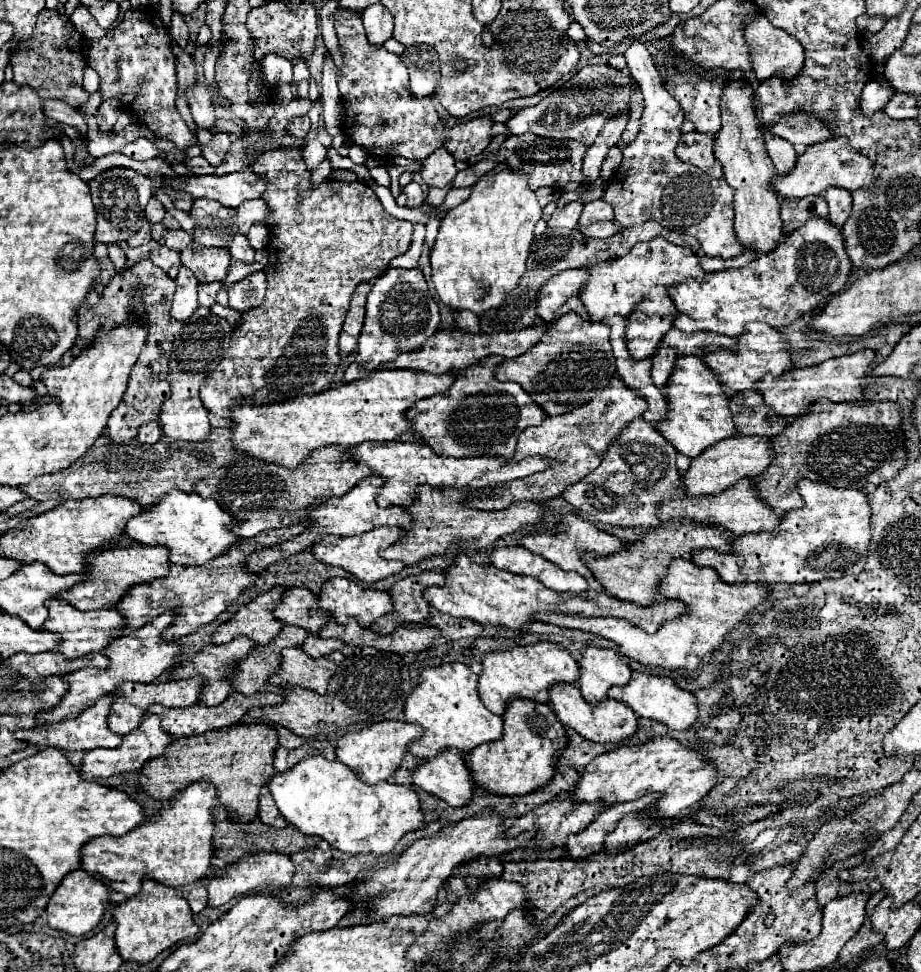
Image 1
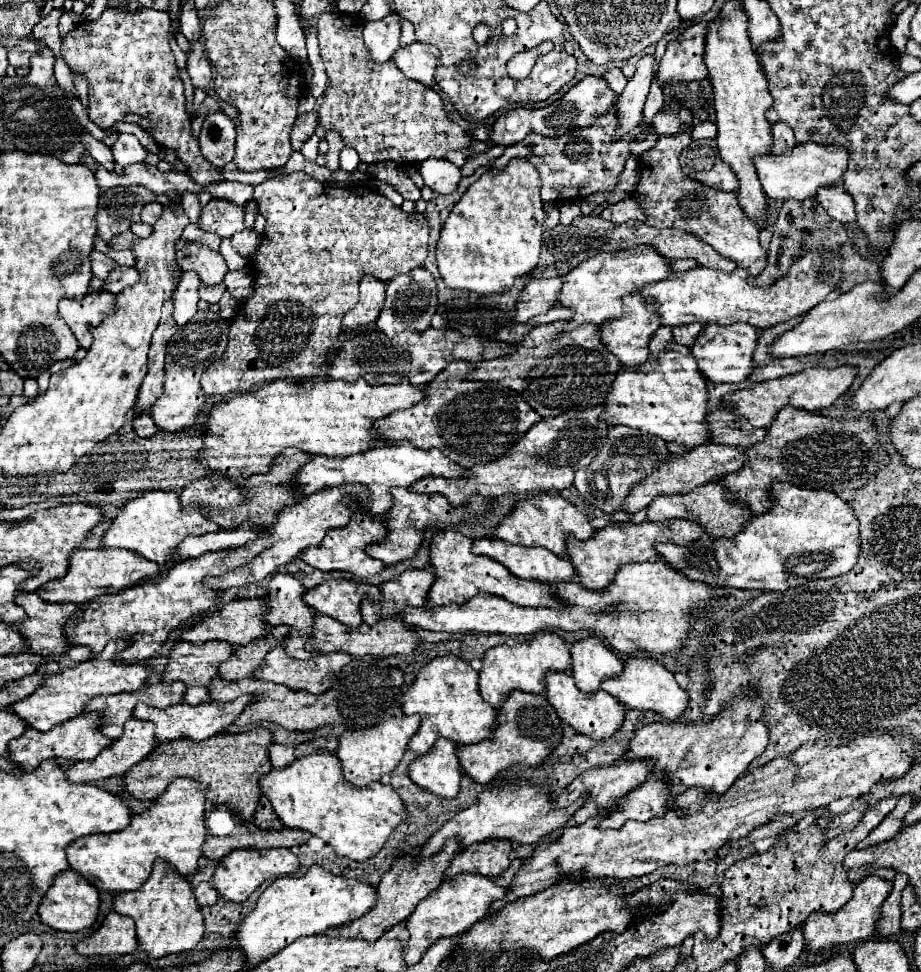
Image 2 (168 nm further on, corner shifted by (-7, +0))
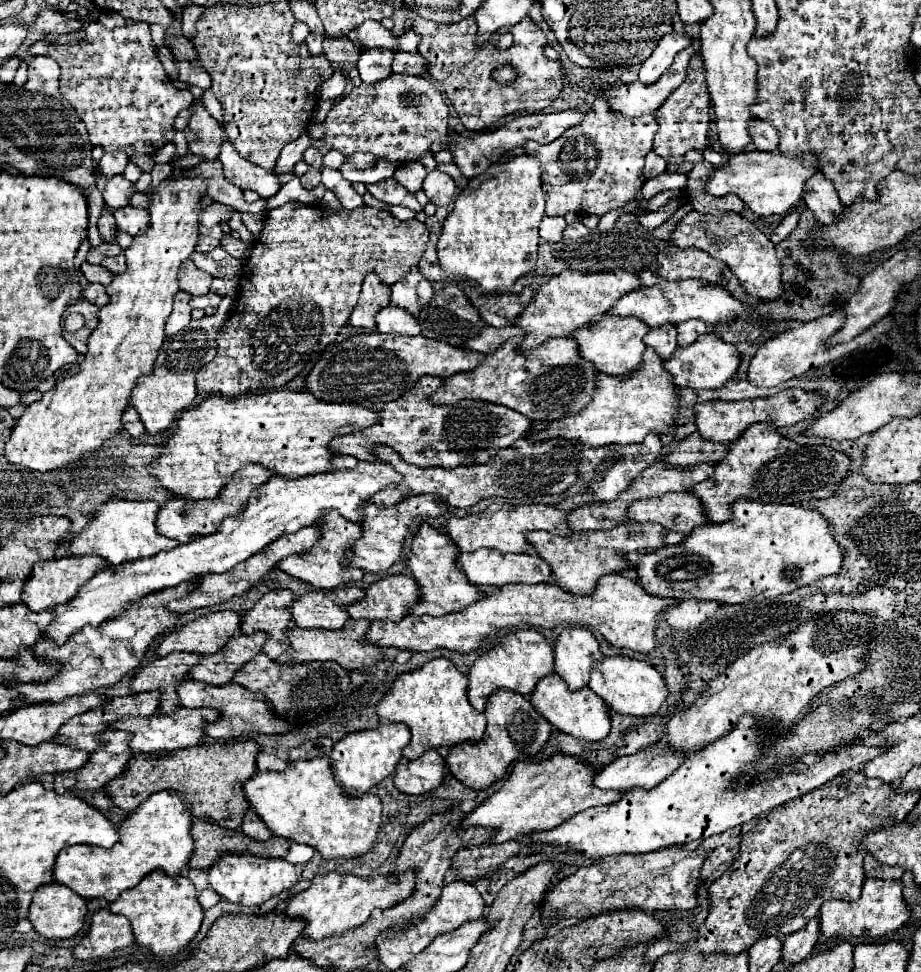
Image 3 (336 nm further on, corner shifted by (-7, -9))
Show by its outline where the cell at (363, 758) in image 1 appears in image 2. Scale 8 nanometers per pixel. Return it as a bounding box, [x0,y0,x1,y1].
[338,717,420,787]

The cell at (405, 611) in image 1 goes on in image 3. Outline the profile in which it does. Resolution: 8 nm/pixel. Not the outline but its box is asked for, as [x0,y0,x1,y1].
[346,574,418,620]

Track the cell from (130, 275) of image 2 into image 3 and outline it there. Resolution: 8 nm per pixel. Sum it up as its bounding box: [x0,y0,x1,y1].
[82,284,108,306]

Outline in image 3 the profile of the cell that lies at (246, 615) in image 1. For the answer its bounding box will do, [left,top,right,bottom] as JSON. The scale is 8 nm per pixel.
[156,612,240,656]

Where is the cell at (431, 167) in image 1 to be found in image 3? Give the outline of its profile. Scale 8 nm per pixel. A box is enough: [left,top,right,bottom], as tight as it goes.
[424,170,456,206]

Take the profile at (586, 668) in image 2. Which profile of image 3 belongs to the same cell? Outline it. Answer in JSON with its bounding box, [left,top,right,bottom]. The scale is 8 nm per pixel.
[554,628,600,690]

